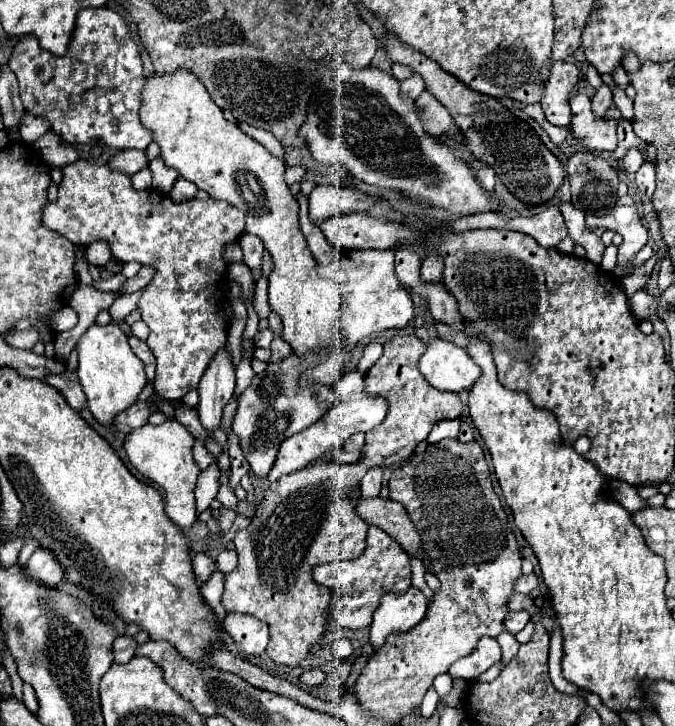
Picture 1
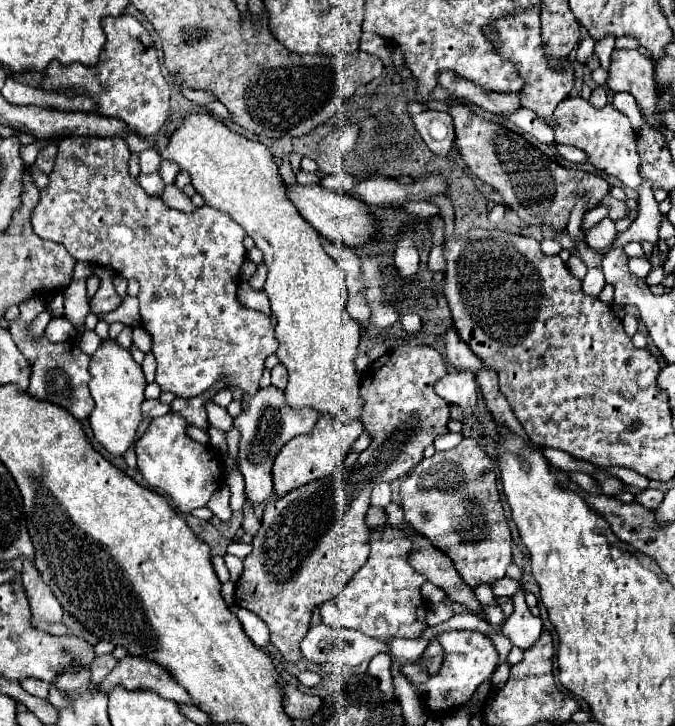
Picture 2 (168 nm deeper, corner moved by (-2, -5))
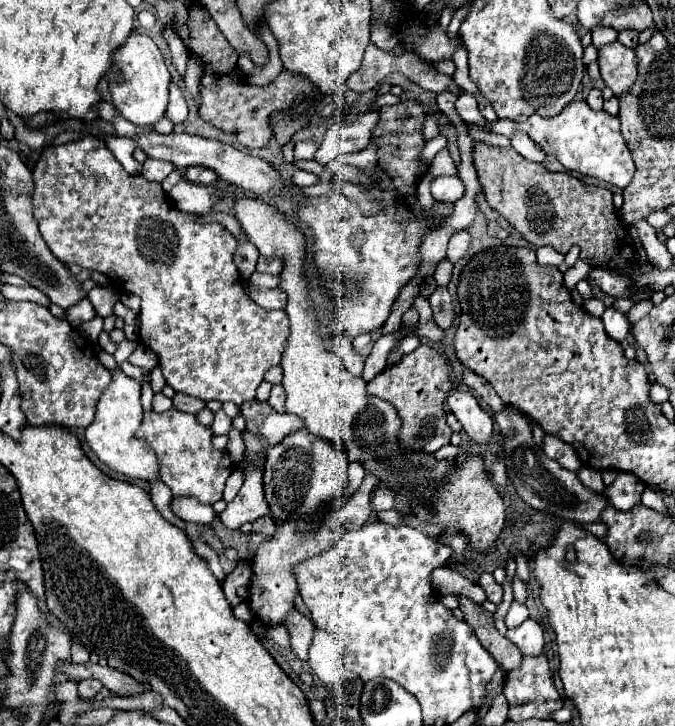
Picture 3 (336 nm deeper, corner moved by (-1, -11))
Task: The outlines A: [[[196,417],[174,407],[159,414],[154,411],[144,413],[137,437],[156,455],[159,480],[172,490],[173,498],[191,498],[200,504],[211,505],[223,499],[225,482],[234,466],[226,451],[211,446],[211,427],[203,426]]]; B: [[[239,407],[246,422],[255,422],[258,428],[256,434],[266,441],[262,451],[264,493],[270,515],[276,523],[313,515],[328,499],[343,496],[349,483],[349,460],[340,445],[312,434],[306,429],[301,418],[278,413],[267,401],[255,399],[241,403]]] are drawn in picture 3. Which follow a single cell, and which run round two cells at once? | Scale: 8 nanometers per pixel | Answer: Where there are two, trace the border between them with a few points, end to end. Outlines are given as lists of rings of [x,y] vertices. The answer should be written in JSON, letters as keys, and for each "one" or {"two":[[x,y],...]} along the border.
{"A":"one","B":{"two":[[304,427],[284,437],[271,447],[265,456]]}}

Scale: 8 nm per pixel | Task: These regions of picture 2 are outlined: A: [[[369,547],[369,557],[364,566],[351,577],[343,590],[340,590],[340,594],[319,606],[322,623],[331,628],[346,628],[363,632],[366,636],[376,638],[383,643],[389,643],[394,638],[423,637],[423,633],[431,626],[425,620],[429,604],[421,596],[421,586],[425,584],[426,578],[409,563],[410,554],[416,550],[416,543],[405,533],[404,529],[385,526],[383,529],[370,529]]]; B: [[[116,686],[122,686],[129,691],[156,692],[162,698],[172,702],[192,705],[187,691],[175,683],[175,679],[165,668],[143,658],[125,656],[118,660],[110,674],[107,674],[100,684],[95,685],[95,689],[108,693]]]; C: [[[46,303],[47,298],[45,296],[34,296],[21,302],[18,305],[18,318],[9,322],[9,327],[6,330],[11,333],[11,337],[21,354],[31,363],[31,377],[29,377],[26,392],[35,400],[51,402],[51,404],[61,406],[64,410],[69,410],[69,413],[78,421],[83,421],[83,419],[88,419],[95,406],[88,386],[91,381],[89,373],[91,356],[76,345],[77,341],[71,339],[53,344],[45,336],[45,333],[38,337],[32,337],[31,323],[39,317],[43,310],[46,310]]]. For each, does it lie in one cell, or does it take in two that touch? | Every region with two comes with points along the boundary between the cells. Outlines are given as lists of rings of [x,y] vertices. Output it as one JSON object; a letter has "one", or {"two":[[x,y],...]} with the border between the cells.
{"A":"one","B":"one","C":"one"}

